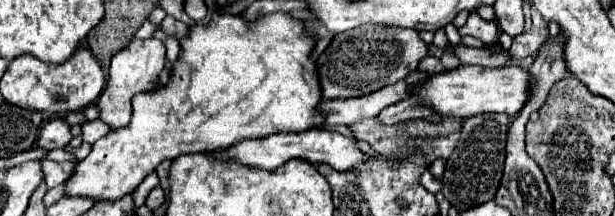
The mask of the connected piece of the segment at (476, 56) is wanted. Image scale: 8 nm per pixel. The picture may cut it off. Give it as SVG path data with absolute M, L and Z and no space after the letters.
M464 44L460 46L446 46L444 48L448 54L454 54L462 64L476 64L482 68L498 68L504 66L510 58L510 54L504 52L490 52L484 48L468 48Z

